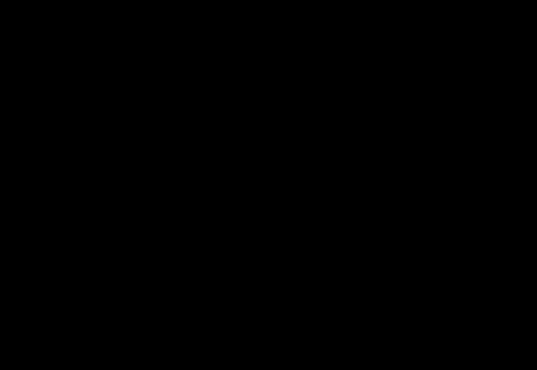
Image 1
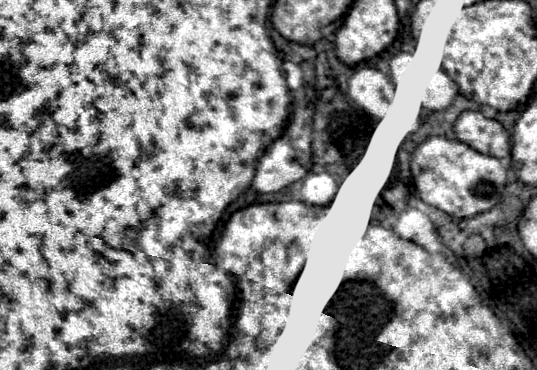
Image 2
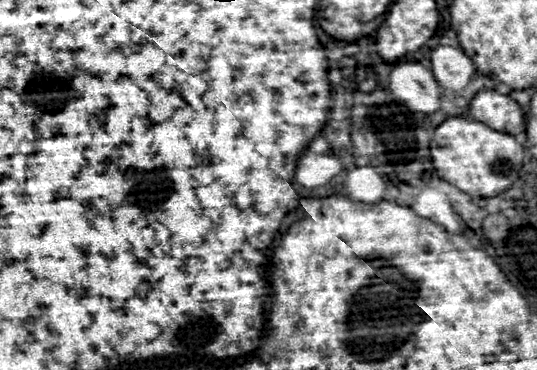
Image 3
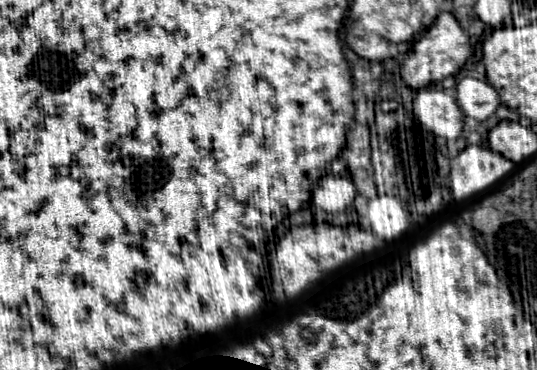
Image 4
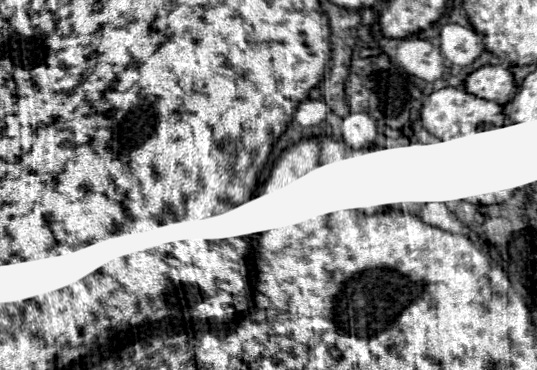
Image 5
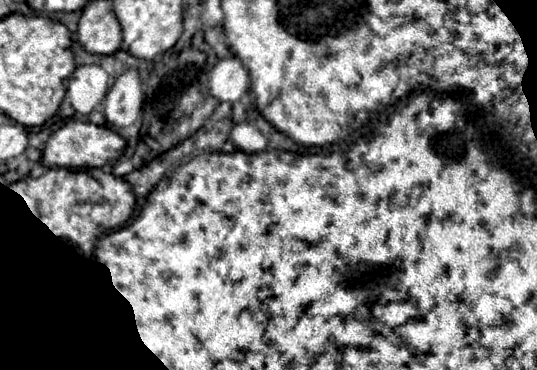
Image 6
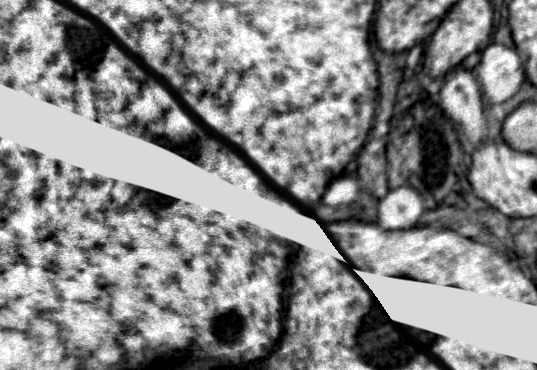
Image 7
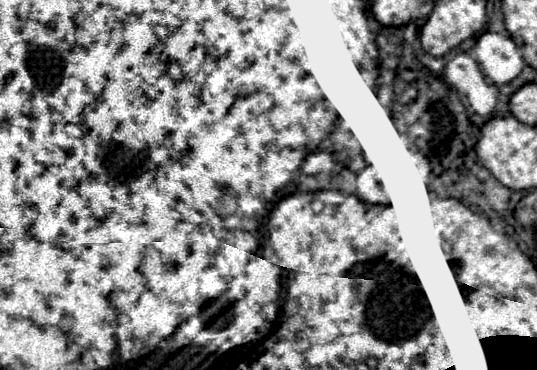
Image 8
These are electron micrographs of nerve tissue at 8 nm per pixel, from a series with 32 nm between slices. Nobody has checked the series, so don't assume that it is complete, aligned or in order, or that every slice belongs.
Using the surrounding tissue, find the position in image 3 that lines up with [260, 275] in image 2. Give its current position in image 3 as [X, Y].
[320, 285]

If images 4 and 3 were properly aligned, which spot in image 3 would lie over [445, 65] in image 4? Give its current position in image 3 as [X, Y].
[417, 37]

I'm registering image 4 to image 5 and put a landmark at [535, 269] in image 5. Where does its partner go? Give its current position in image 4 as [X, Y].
[520, 263]

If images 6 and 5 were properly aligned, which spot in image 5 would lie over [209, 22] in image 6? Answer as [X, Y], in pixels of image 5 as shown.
[430, 209]

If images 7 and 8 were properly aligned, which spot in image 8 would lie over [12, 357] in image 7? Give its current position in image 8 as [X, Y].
[17, 344]

